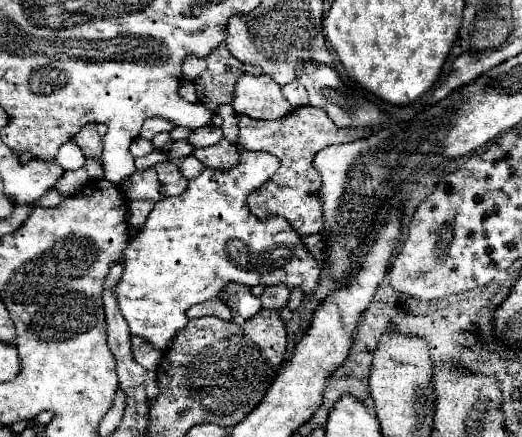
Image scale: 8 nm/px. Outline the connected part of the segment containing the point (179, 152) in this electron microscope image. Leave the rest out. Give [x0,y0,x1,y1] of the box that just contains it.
[168,139,192,161]

